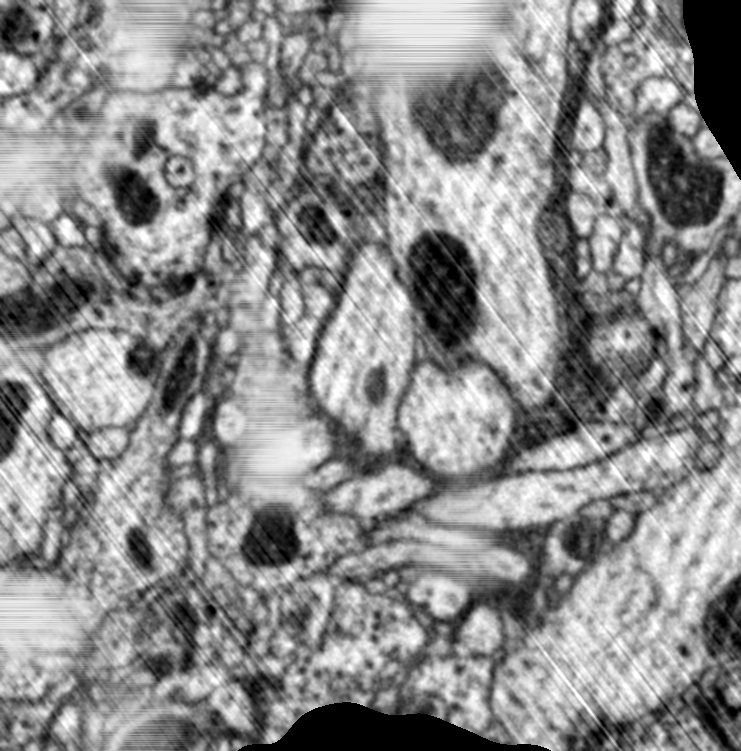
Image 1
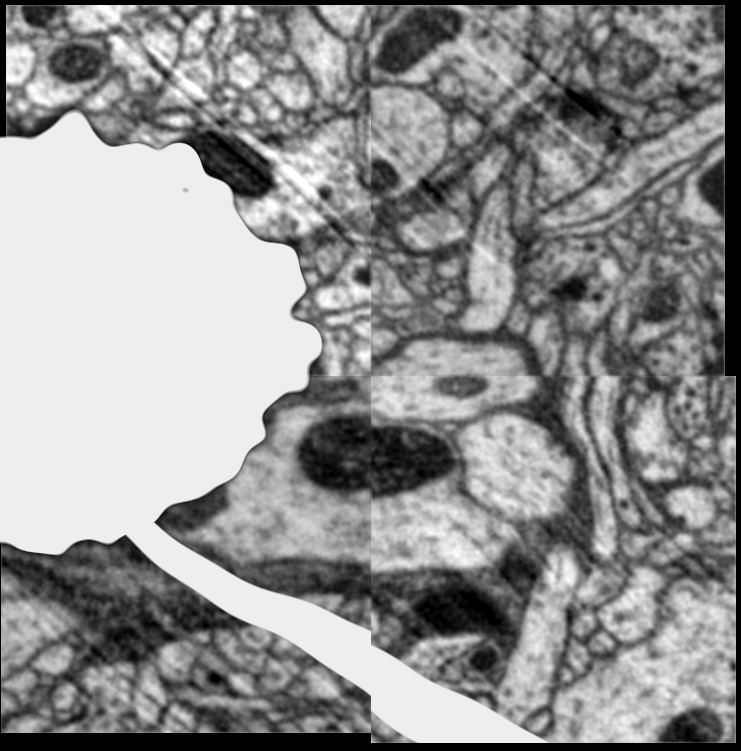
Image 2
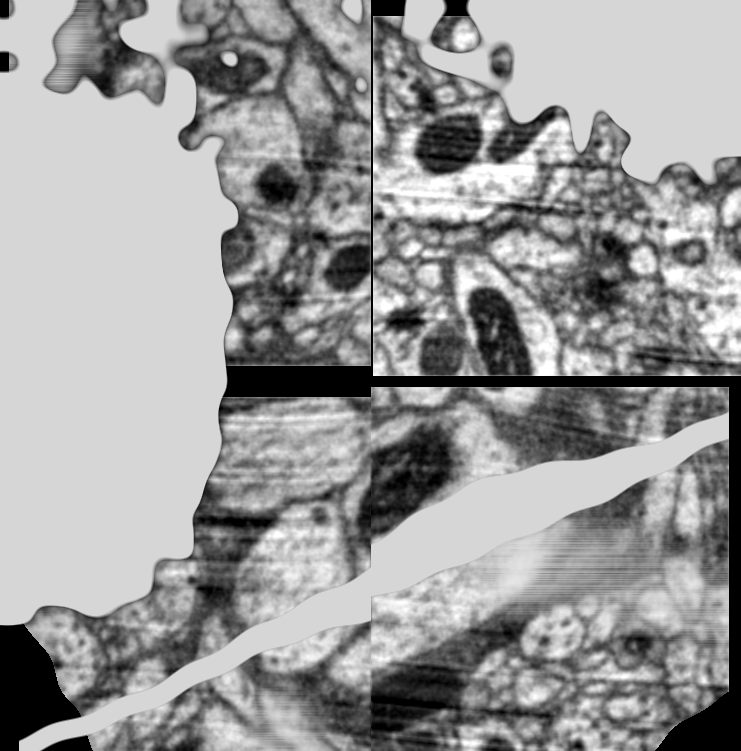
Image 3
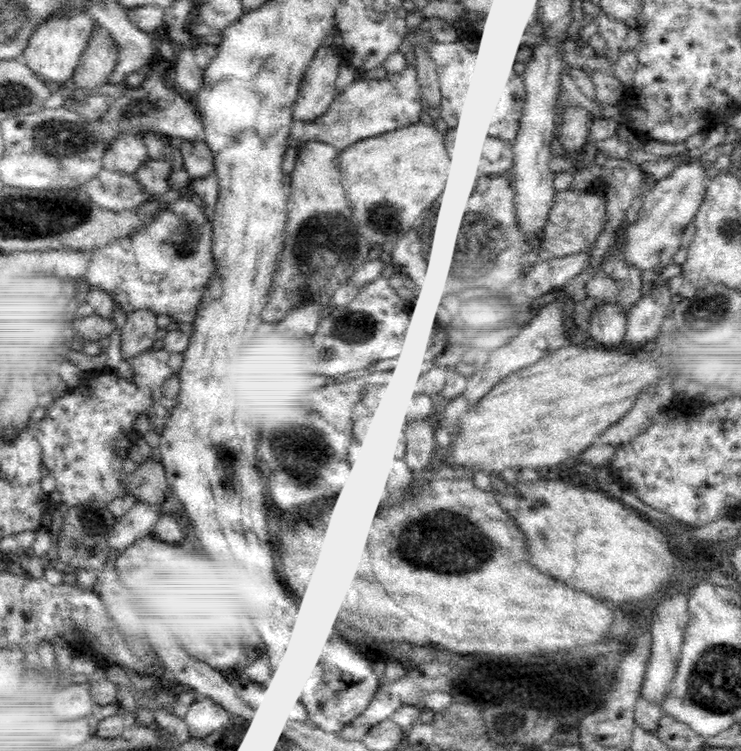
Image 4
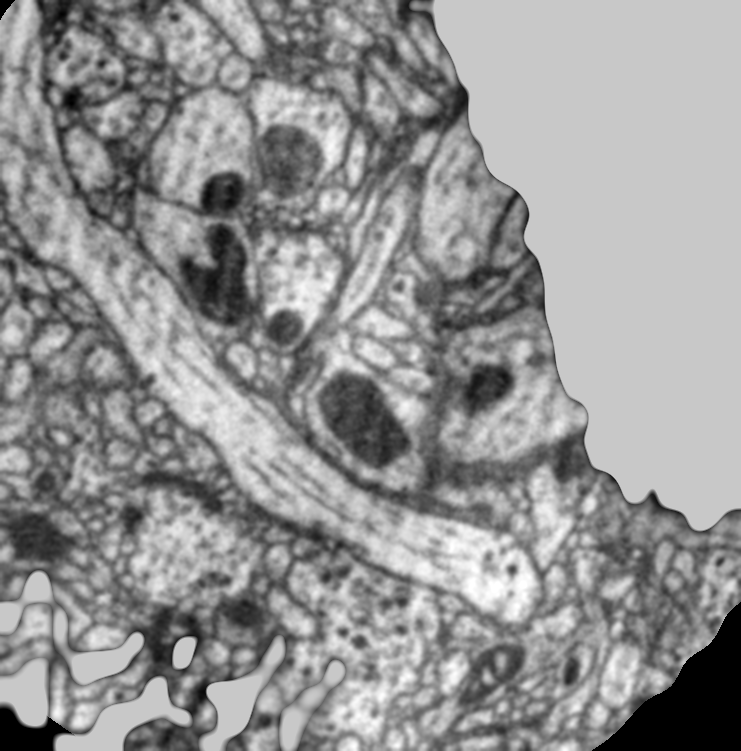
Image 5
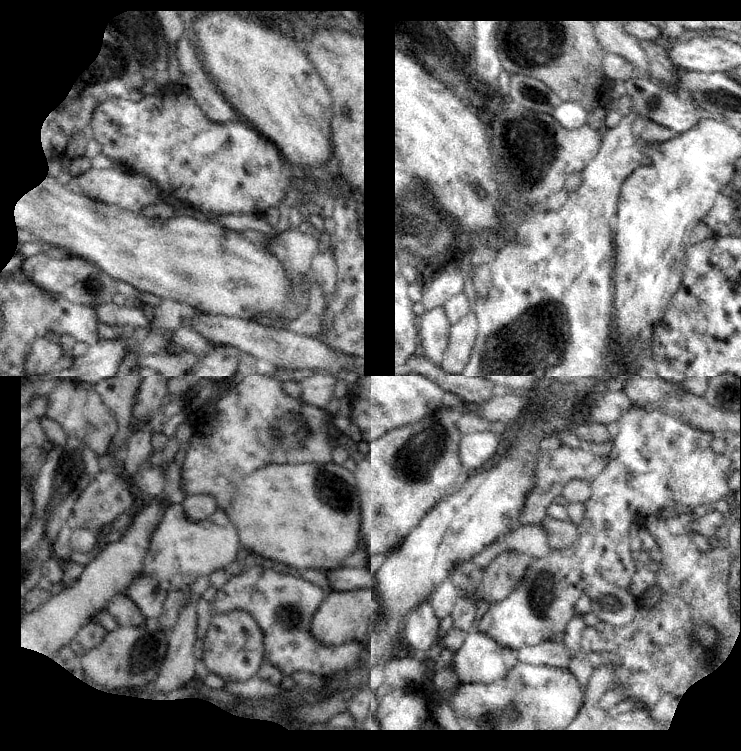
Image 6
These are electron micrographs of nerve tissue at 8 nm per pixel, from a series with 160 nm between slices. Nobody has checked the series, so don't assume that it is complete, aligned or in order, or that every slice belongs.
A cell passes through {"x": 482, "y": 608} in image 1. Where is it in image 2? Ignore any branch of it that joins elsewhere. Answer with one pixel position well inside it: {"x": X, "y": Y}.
{"x": 689, "y": 505}

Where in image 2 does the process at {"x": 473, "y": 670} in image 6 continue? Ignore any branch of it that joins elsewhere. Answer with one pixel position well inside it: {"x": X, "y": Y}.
{"x": 127, "y": 54}

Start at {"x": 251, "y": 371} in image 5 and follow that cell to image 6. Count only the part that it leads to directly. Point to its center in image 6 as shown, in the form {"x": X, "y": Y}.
{"x": 476, "y": 448}

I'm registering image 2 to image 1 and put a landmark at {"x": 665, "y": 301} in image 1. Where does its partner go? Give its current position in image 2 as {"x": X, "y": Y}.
{"x": 356, "y": 717}

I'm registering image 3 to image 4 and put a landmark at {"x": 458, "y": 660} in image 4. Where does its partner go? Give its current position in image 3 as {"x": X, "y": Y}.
{"x": 432, "y": 657}

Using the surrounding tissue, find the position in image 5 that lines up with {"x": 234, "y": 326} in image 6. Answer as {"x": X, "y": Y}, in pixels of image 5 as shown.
{"x": 430, "y": 159}

